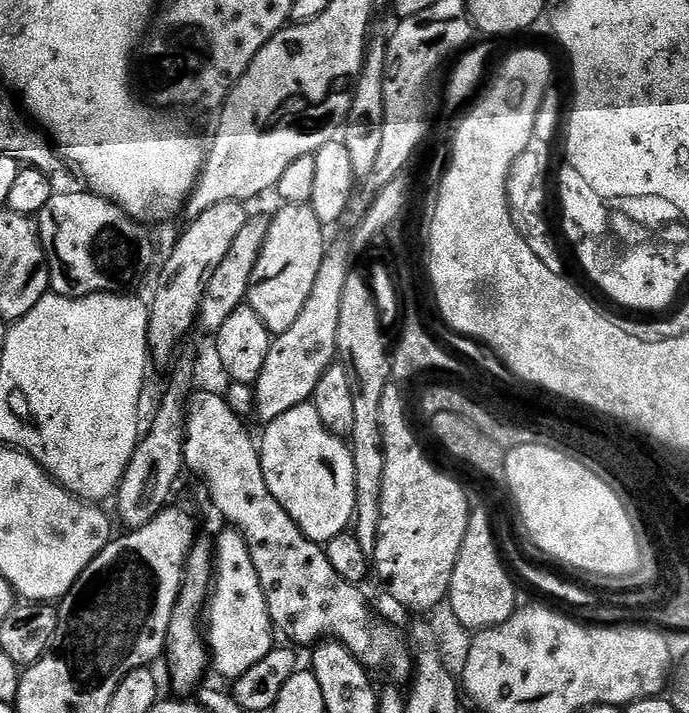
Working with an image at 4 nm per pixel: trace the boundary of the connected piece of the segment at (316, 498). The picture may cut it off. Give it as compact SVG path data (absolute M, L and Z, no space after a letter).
M305 402L286 410L286 414L278 414L278 418L267 421L268 429L264 437L259 437L260 465L266 478L266 486L270 486L270 494L278 498L282 510L294 518L294 522L314 543L327 545L327 540L349 531L356 514L354 498L354 458L352 449L341 437L335 436L326 426L322 426L322 418L318 418L315 403Z

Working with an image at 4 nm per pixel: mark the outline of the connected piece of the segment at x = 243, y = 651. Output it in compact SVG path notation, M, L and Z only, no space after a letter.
M227 531L214 543L214 589L206 608L206 643L210 649L211 667L217 668L224 676L237 678L262 662L274 649L274 625L266 606L266 594L262 594L262 582L258 582L258 570L254 570L254 558L250 558L250 550L240 533Z

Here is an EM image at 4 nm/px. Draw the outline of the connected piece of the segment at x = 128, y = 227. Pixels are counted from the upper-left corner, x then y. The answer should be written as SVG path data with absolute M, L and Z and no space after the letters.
M87 190L53 194L50 202L42 206L38 217L40 245L48 263L48 282L57 296L93 296L96 292L123 293L136 284L148 272L152 264L152 240L147 236L145 225L129 219L124 211L109 200Z

